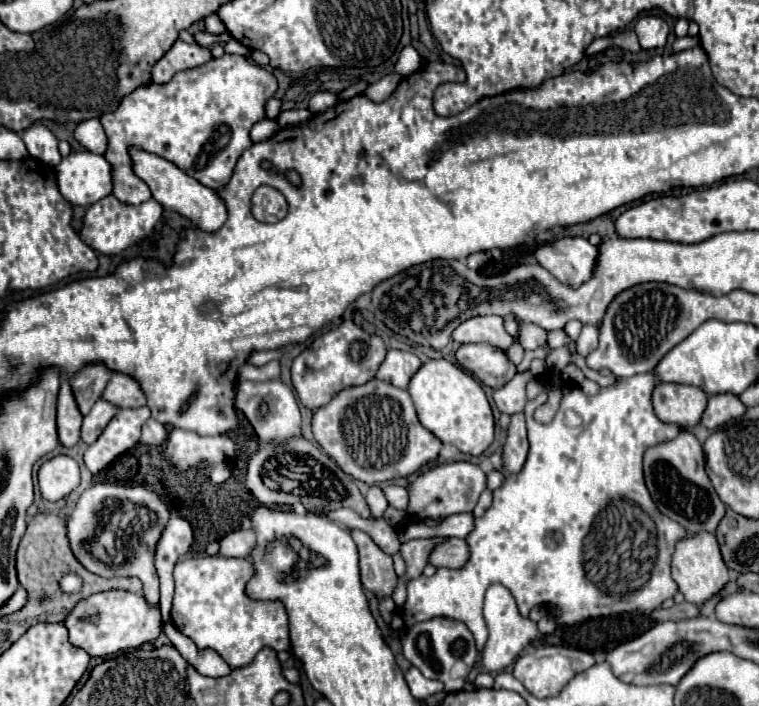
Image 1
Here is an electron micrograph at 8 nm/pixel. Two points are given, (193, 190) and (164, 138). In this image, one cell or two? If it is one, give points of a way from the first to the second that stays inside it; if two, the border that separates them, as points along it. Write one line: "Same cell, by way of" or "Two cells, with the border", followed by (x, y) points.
Two cells, with the border (139, 149), (163, 157), (163, 159), (179, 167), (189, 177), (193, 177), (193, 179), (202, 183), (205, 187), (219, 192)

